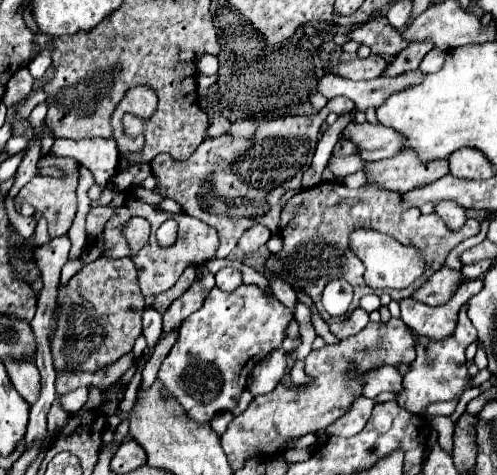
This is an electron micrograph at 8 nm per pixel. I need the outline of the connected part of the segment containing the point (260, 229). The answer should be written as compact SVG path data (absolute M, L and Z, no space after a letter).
M258 224L258 226L252 226L250 230L246 230L246 234L242 234L242 238L238 240L238 248L244 252L244 254L250 254L250 252L256 252L258 248L262 248L270 238L270 230L266 230L266 226Z

